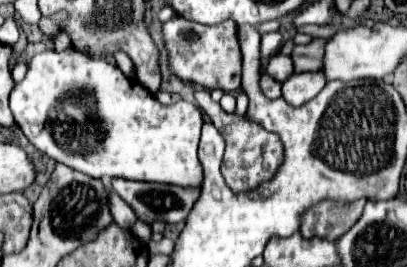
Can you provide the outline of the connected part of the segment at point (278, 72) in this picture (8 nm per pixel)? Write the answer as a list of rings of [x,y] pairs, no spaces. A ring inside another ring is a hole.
[[[274,54],[266,66],[266,74],[272,76],[276,82],[284,82],[294,74],[294,64],[290,56],[284,54]]]

